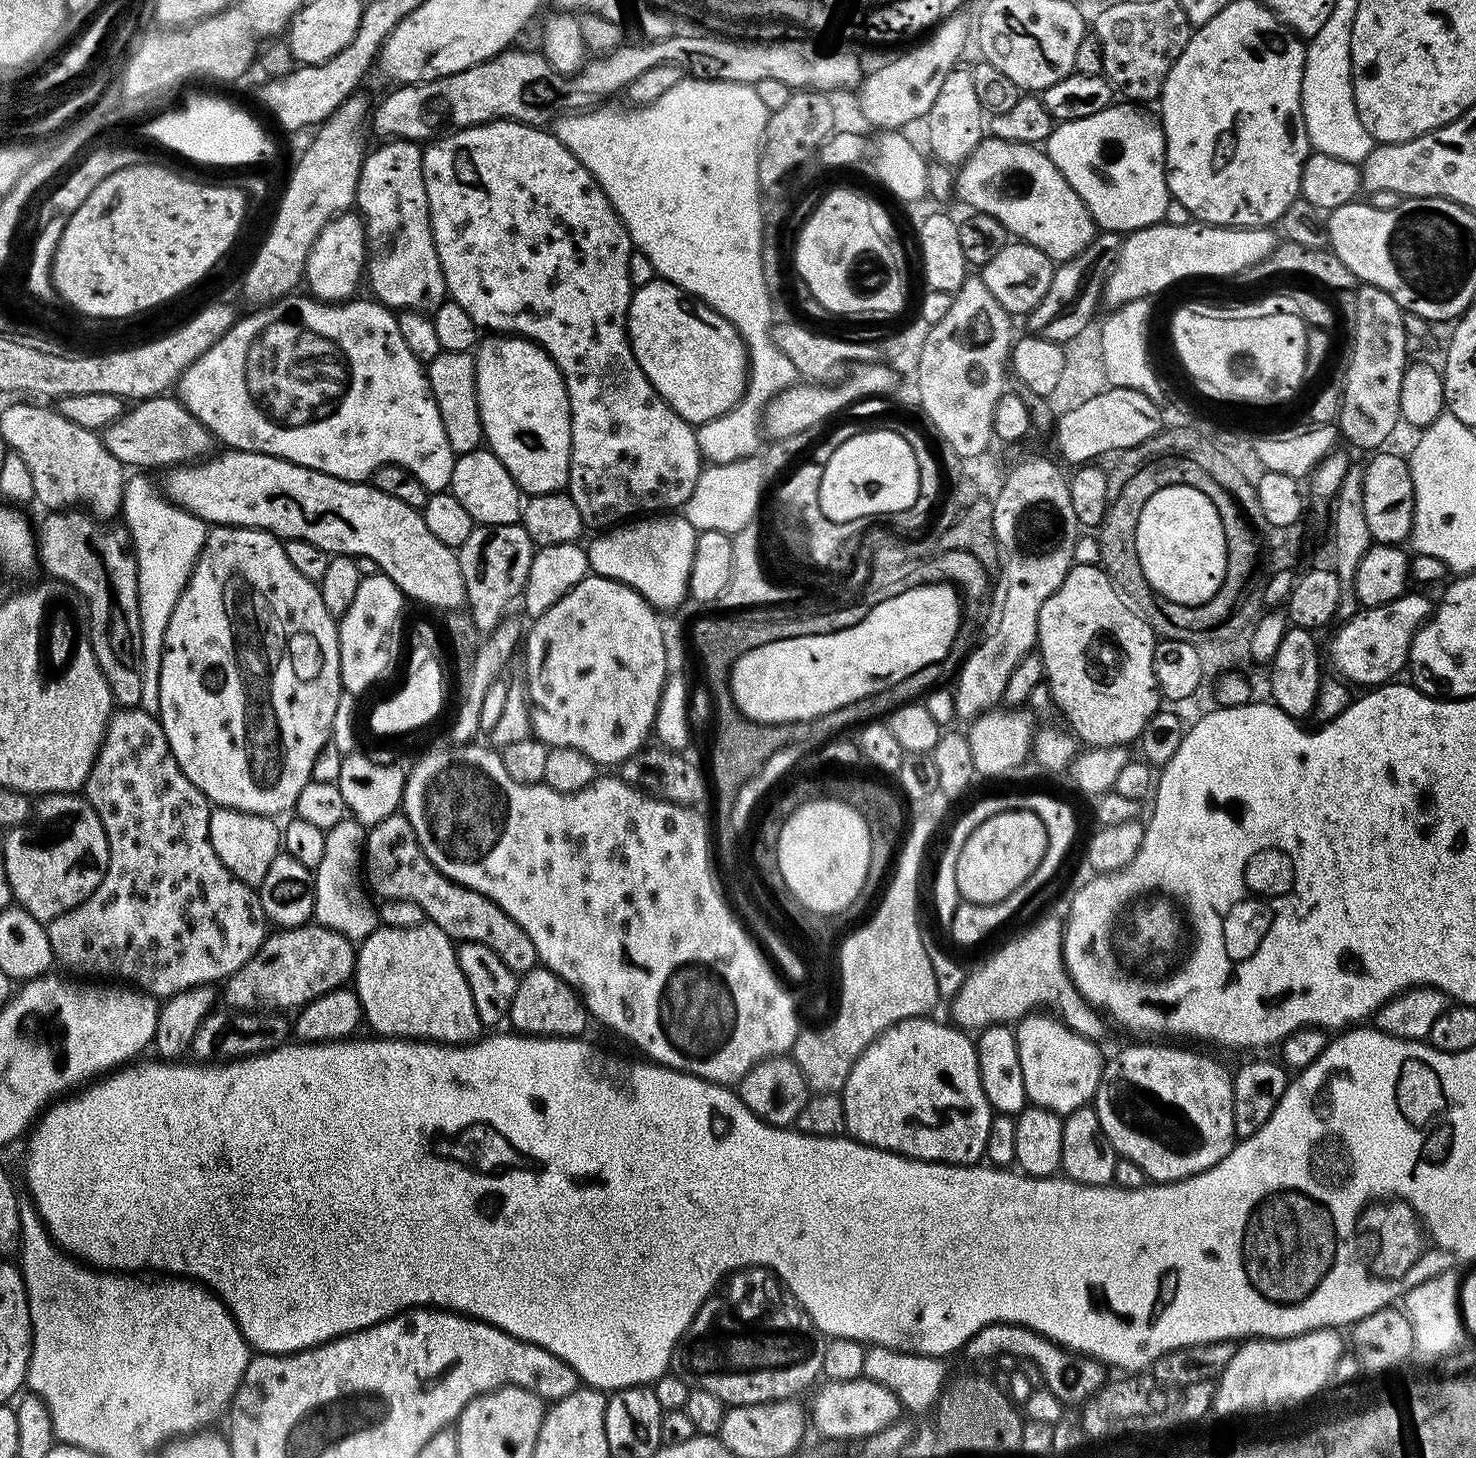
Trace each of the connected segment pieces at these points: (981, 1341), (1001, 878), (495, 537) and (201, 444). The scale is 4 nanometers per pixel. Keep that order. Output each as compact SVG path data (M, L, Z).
M991 1324L974 1338L970 1338L962 1349L963 1355L968 1355L972 1360L995 1361L1000 1354L1012 1354L1021 1361L1029 1360L1034 1367L1040 1371L1040 1376L1044 1379L1043 1387L1056 1395L1065 1406L1077 1404L1083 1406L1096 1395L1099 1388L1103 1388L1106 1383L1105 1365L1100 1361L1092 1359L1090 1356L1082 1356L1078 1352L1069 1352L1066 1348L1061 1348L1053 1340L1046 1339L1042 1334L1030 1330L1021 1324Z
M1001 810L997 816L989 816L962 846L956 863L956 885L961 897L969 904L993 904L1012 896L1034 874L1038 862L1042 862L1048 845L1046 826L1033 812Z
M482 524L473 527L470 538L458 549L460 569L464 579L467 611L472 614L474 626L482 634L491 634L508 615L512 599L524 591L530 564L537 547L526 534L523 524Z
M165 394L137 401L123 416L101 431L103 445L120 464L128 468L136 466L138 470L163 469L205 459L213 453L216 440L212 432L202 426L177 397L170 397Z

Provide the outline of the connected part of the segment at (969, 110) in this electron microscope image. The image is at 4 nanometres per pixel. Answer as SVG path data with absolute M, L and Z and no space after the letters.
M961 62L946 74L942 82L942 90L938 90L938 98L934 98L934 106L930 106L926 117L928 124L928 144L932 147L931 155L941 164L959 166L967 160L969 154L980 144L986 136L986 113L978 102L978 93L974 91L974 74L967 63Z

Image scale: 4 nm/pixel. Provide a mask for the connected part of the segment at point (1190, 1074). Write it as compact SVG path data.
M1164 1042L1132 1043L1136 1044L1105 1063L1094 1097L1098 1122L1102 1122L1109 1145L1130 1162L1138 1162L1152 1182L1185 1180L1222 1162L1238 1140L1234 1130L1233 1073L1208 1056L1184 1048L1167 1048Z

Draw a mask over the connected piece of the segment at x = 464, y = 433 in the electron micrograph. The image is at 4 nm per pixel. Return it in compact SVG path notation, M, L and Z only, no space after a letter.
M440 352L426 364L428 385L432 391L434 402L438 406L438 414L442 418L442 426L446 430L446 442L450 442L450 450L457 456L472 452L484 444L482 418L478 414L478 394L476 393L476 358L472 352Z

